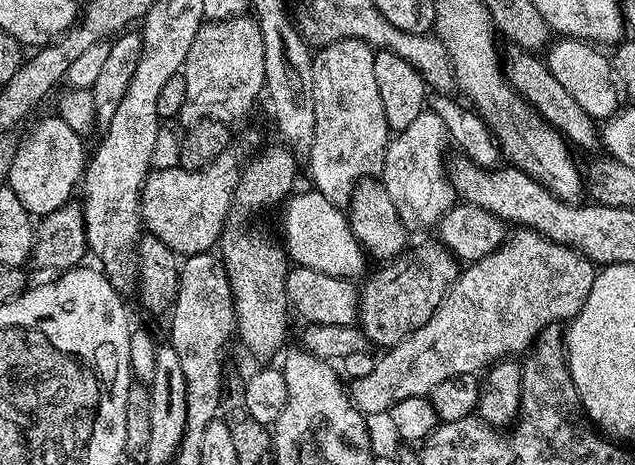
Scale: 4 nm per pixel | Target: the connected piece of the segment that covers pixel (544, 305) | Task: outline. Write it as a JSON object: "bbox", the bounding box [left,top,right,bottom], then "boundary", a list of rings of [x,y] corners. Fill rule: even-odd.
{"bbox":[350,226,597,414],"boundary":[[[521,226],[513,232],[516,233],[513,236],[511,233],[495,252],[486,254],[486,258],[481,260],[471,261],[465,267],[468,269],[457,275],[425,325],[387,349],[366,378],[351,381],[350,399],[361,414],[387,413],[394,402],[402,402],[402,398],[428,396],[434,386],[455,375],[476,374],[503,358],[519,357],[531,349],[546,326],[571,321],[579,314],[590,294],[590,286],[594,286],[597,265],[582,253],[546,238],[541,232]]]}

